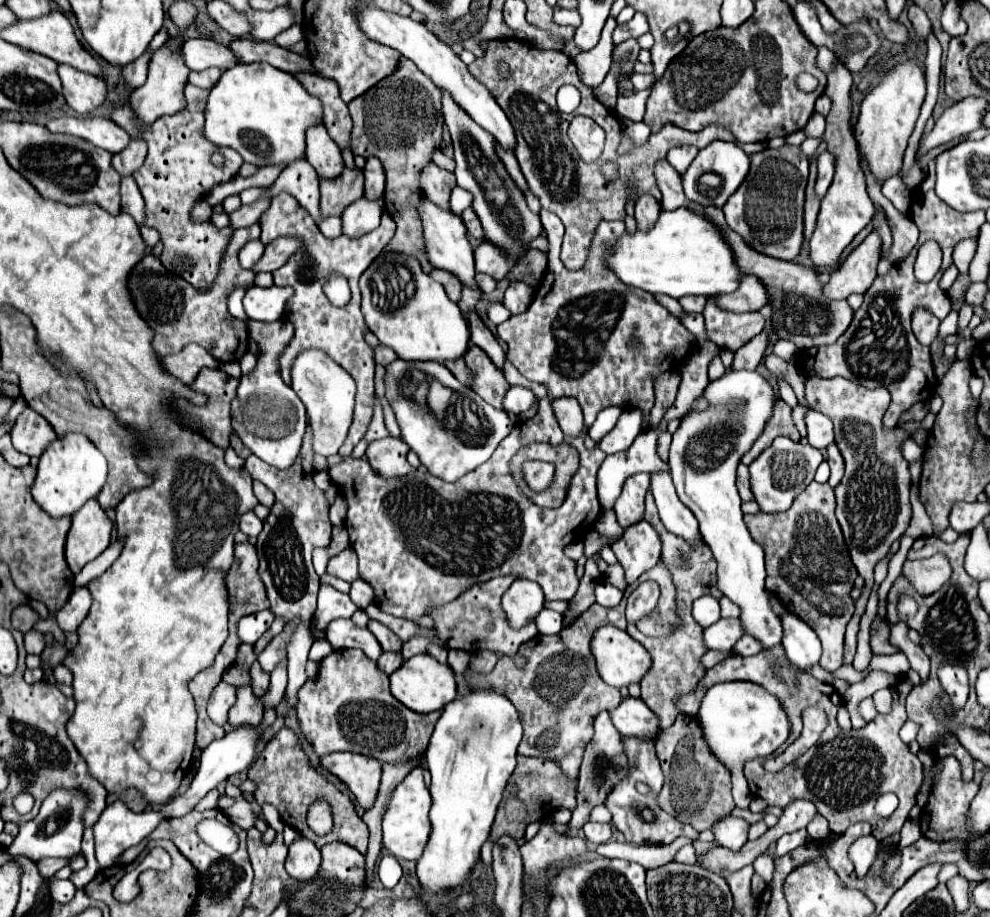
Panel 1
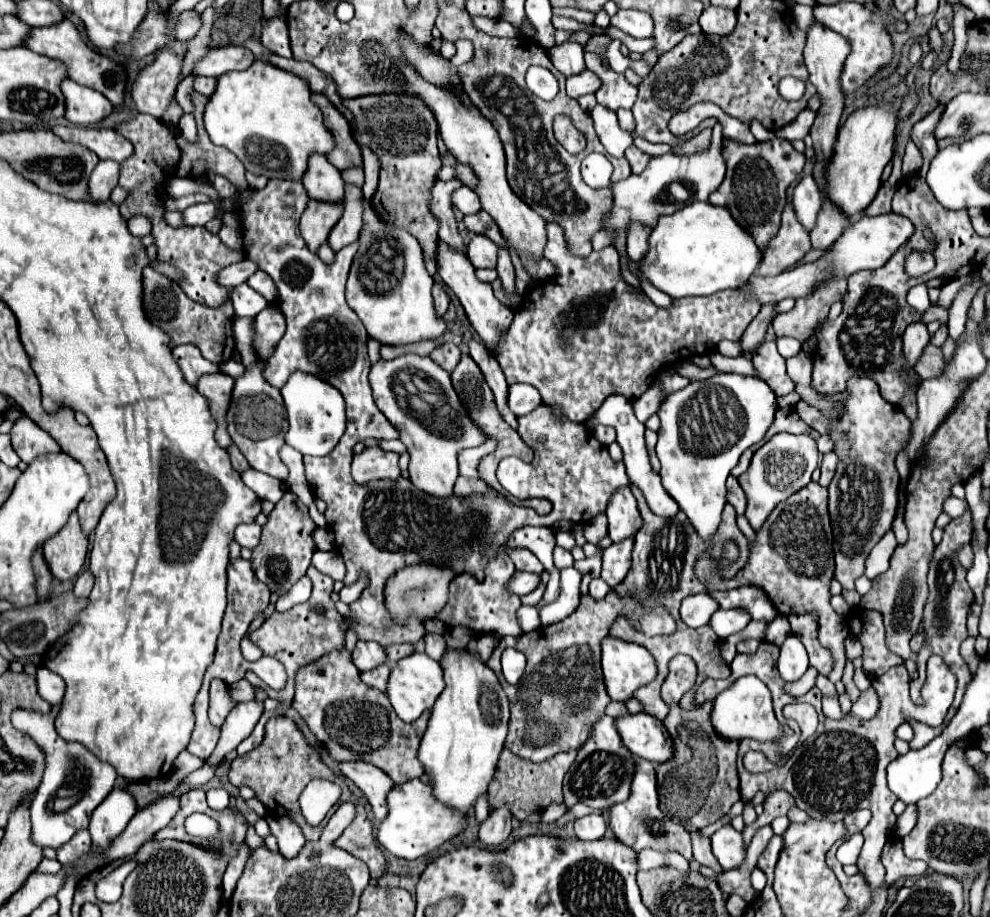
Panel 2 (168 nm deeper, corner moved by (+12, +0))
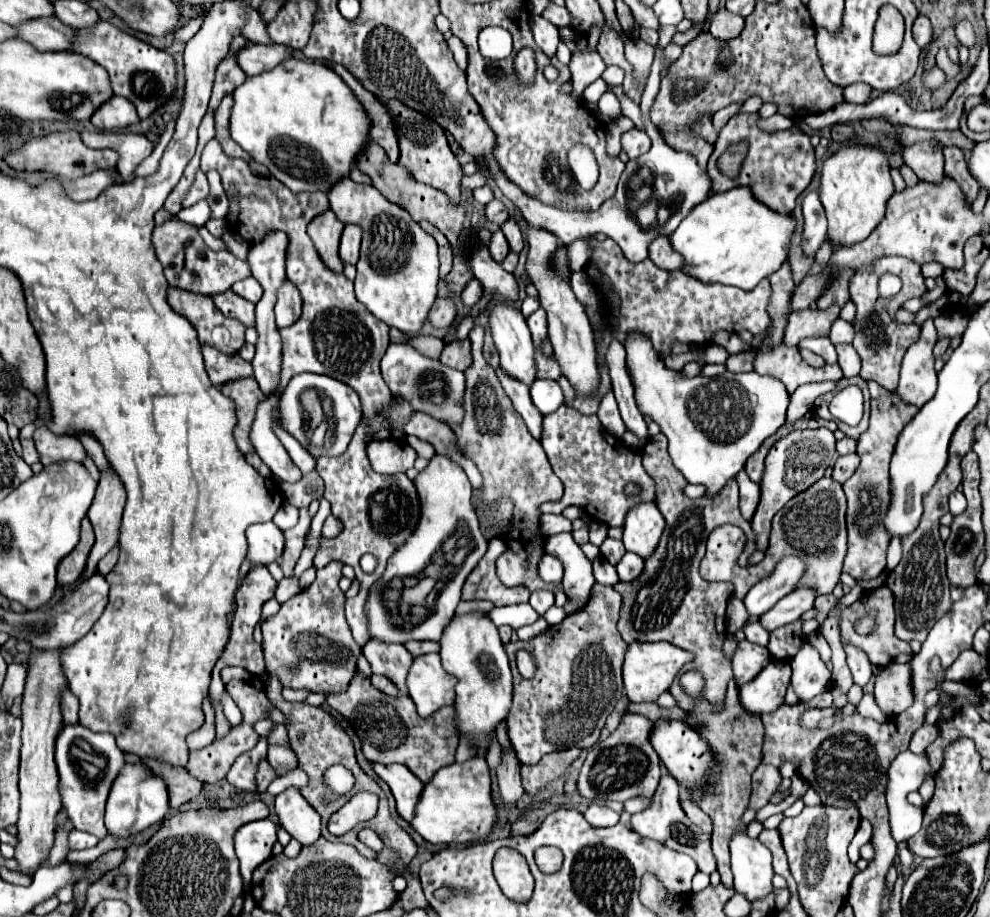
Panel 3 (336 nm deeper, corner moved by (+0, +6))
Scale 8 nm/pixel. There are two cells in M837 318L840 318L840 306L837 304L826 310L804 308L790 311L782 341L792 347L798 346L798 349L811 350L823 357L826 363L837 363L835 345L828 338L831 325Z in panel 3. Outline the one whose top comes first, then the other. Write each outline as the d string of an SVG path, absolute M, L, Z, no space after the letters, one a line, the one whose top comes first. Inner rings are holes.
M837 304L826 310L804 308L790 311L782 341L786 345L797 347L802 338L828 337L831 325L837 318L840 318L840 306Z
M807 337L802 338L798 343L798 349L811 350L811 352L823 357L824 362L837 363L837 352L835 345L828 337Z

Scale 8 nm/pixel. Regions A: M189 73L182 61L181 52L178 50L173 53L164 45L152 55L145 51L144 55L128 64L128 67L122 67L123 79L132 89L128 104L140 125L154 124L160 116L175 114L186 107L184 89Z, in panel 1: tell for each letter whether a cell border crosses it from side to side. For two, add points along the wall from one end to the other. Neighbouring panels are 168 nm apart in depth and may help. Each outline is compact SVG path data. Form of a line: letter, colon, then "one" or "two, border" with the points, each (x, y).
A: two, border (151, 55), (147, 65), (145, 81), (139, 87), (132, 89)

